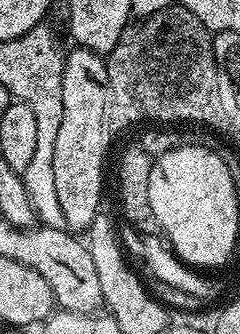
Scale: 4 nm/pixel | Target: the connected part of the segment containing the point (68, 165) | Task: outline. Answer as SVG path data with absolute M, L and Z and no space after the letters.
M70 47L65 56L62 78L63 122L55 138L55 191L59 206L63 210L65 228L81 234L89 229L91 222L99 214L101 191L105 188L105 155L109 144L105 141L107 133L107 113L109 111L109 83L107 82L106 57L89 48Z

